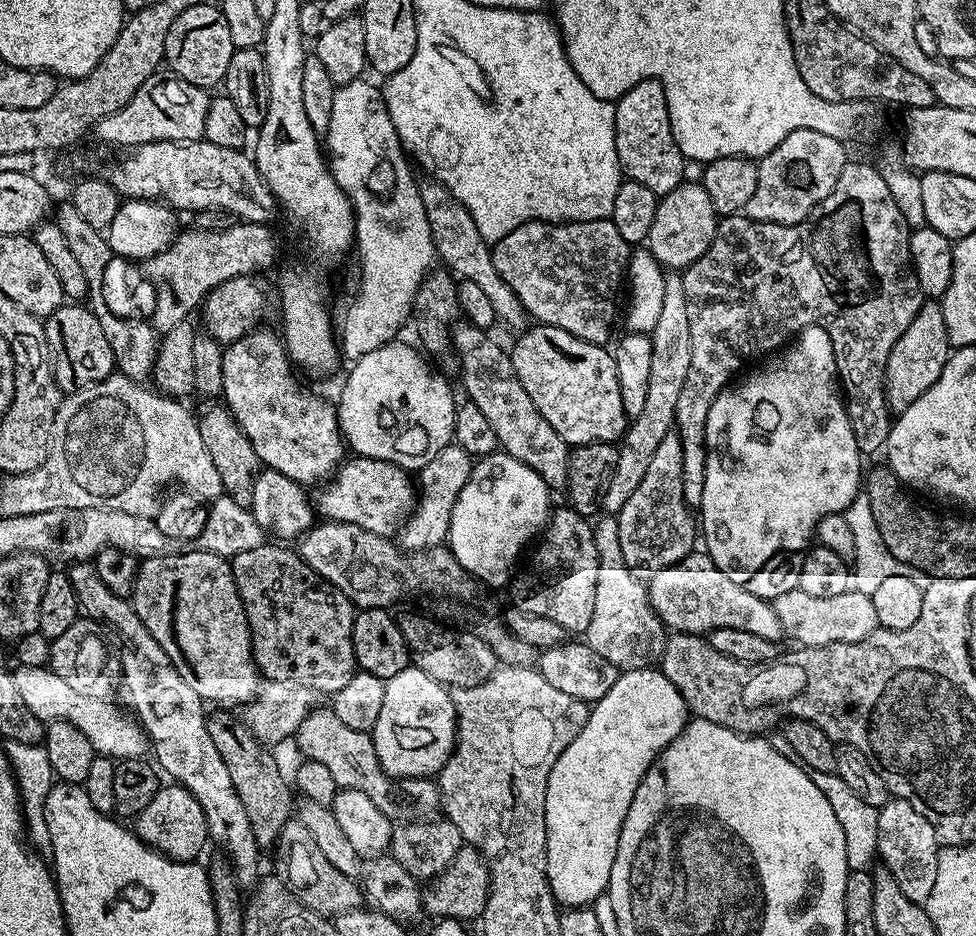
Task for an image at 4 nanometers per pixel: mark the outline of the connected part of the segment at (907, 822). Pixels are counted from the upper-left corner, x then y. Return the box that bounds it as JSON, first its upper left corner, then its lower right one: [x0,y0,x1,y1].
[876,798,942,906]

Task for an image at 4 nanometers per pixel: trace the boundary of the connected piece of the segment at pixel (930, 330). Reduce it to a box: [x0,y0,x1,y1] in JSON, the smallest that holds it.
[884,299,950,414]

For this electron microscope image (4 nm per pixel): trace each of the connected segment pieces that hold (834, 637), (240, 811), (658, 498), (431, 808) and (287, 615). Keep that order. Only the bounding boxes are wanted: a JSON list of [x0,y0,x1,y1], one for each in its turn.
[[771,588,878,648],[67,563,262,889],[616,431,698,574],[294,706,440,824],[230,542,358,694]]

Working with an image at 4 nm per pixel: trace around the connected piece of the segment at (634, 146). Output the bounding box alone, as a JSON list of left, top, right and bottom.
[615,80,686,197]

